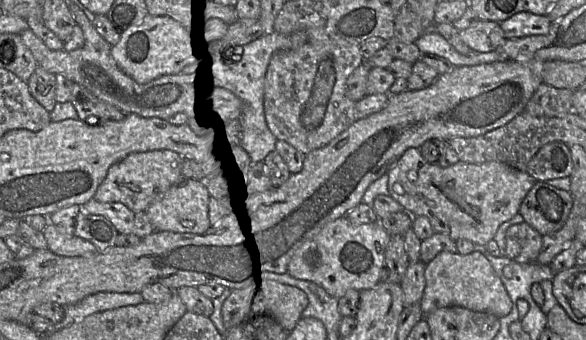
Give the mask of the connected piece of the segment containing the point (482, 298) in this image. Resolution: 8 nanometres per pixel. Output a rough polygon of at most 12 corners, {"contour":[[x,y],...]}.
{"contour":[[477,250],[425,265],[424,318],[459,306],[504,317],[512,301]]}

